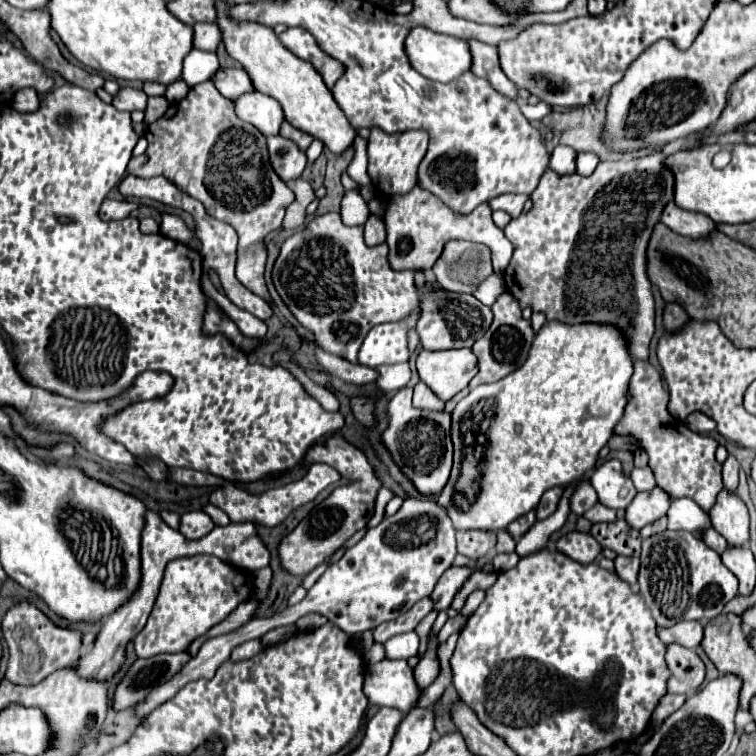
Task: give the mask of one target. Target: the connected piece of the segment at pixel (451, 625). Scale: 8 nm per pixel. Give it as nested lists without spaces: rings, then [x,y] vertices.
[[[460,613],[453,618],[449,618],[439,631],[437,635],[437,641],[439,643],[444,643],[447,641],[451,634],[458,633],[463,629],[466,621],[467,619],[464,618]]]

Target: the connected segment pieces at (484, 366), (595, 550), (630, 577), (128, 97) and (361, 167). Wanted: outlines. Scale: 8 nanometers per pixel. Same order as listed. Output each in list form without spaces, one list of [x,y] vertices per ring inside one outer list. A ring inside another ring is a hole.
[[[505,290],[505,294],[501,294],[501,298],[497,298],[497,302],[491,308],[495,314],[493,324],[485,332],[485,336],[481,340],[477,340],[475,346],[471,348],[475,352],[475,356],[479,358],[479,372],[471,380],[469,388],[475,388],[475,386],[487,384],[487,382],[497,382],[497,380],[505,378],[507,374],[511,374],[513,370],[517,370],[525,362],[531,342],[535,338],[531,322],[521,316],[521,306],[517,306],[517,302],[513,302],[513,298],[509,298],[507,290]]]
[[[577,530],[565,534],[563,538],[559,538],[557,548],[559,548],[565,556],[569,556],[569,558],[581,562],[581,564],[595,562],[595,560],[601,556],[601,552],[603,552],[603,546],[601,546],[591,534],[577,532]]]
[[[617,556],[615,558],[615,570],[621,580],[631,584],[633,588],[637,586],[637,572],[639,572],[639,558],[629,558],[629,556]]]
[[[121,88],[119,94],[113,98],[113,106],[117,110],[145,110],[147,108],[147,94],[143,90],[135,90],[135,88]]]
[[[357,136],[355,144],[355,158],[351,162],[351,166],[347,168],[347,174],[359,184],[359,186],[365,186],[365,184],[371,184],[371,178],[367,174],[367,140],[363,140],[361,136]]]

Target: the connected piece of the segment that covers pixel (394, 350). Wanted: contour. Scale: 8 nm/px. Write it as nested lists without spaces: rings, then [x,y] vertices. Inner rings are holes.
[[[415,310],[407,322],[403,320],[403,322],[373,326],[367,334],[367,346],[361,346],[359,350],[359,364],[365,364],[369,368],[379,368],[405,362],[409,358],[407,330],[415,326],[417,316],[419,310]]]

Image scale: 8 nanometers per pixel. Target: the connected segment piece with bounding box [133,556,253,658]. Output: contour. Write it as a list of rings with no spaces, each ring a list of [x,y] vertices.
[[[213,556],[175,558],[165,568],[165,576],[163,576],[161,588],[159,588],[159,596],[155,600],[155,606],[149,614],[149,620],[147,620],[145,628],[133,640],[137,656],[139,658],[151,658],[151,656],[157,656],[157,654],[163,654],[163,652],[187,650],[195,638],[207,634],[215,624],[225,620],[241,602],[249,600],[249,596],[253,592],[253,588],[249,588],[249,584],[251,584],[251,580],[247,580],[247,576],[243,580],[243,576],[239,576],[239,572],[229,562],[221,562],[219,558],[213,558]]]

